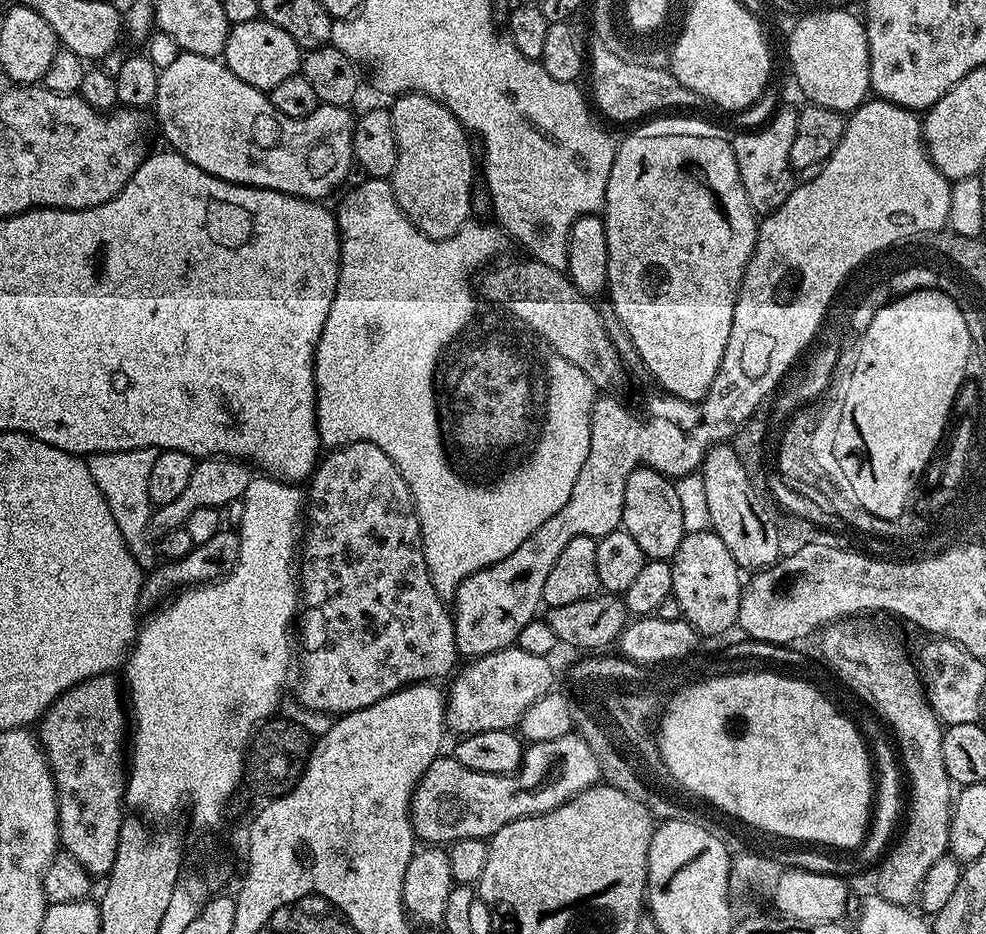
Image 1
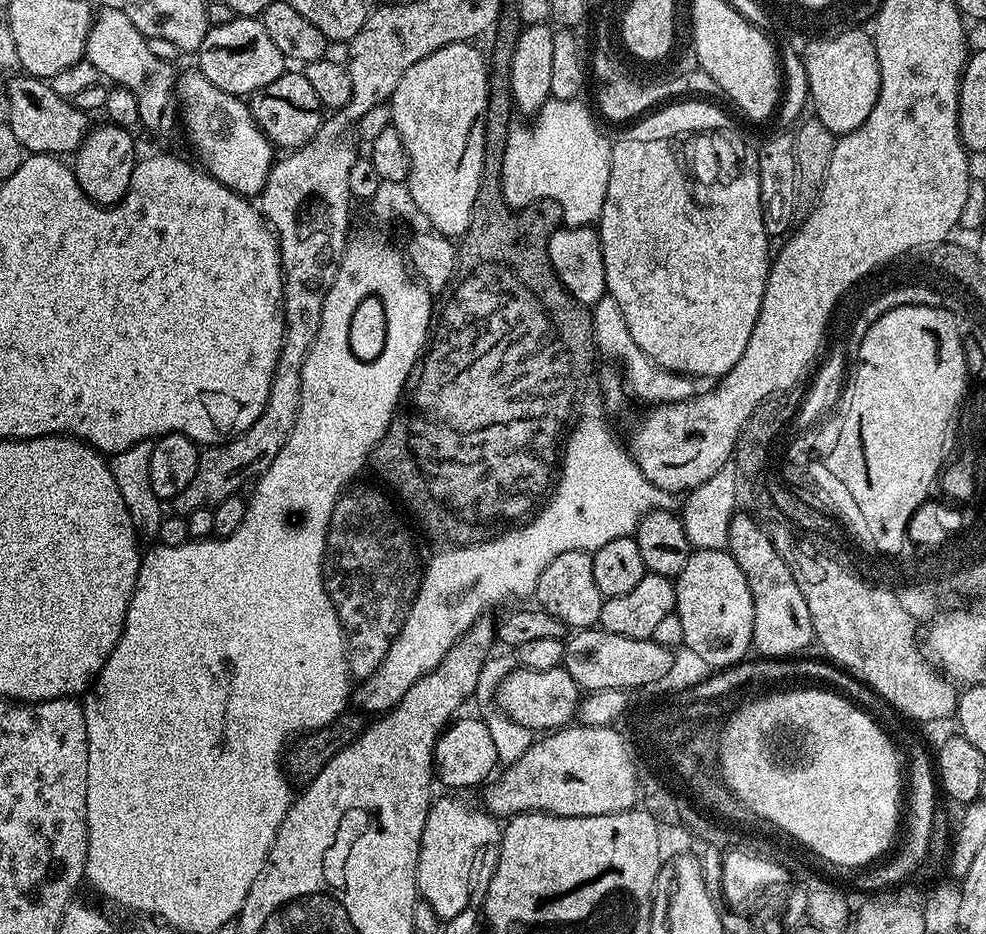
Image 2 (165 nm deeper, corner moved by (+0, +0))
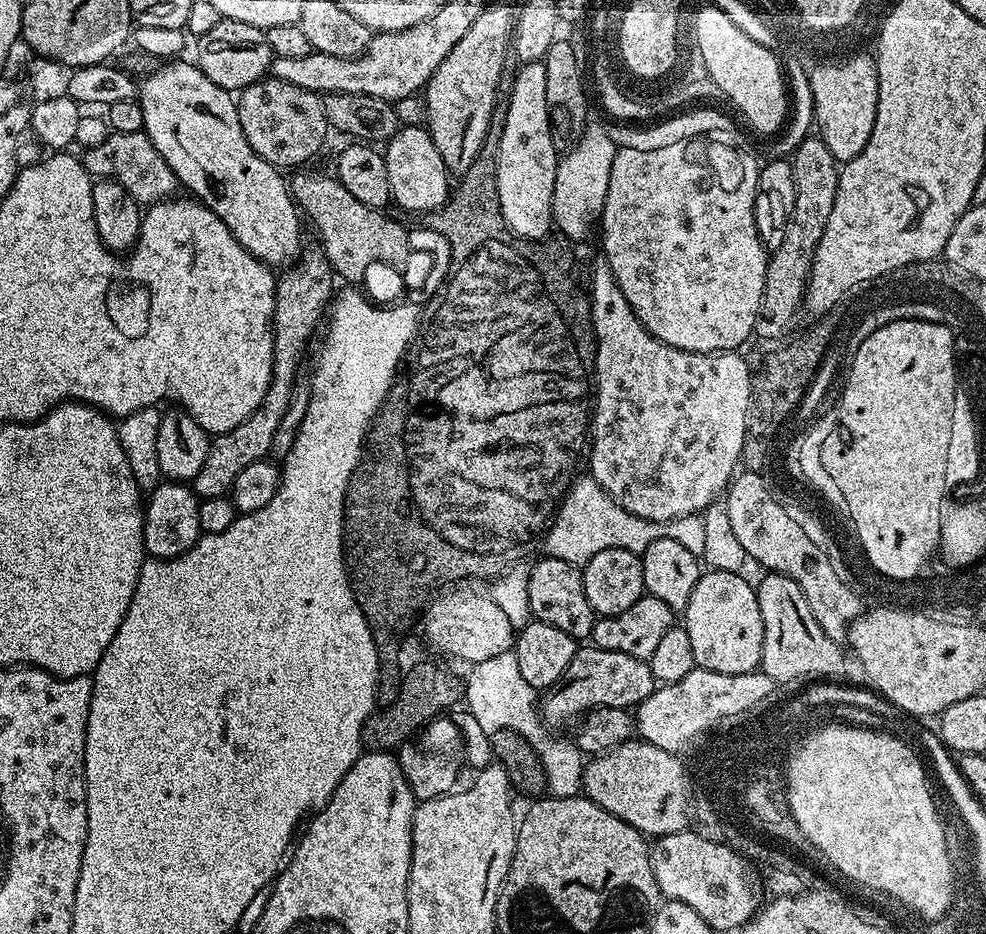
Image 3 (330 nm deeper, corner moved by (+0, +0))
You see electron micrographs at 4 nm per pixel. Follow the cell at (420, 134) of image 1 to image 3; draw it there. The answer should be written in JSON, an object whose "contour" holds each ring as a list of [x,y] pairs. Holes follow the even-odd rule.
{"contour":[[[491,3],[478,22],[466,30],[462,42],[442,58],[442,66],[434,70],[423,89],[426,127],[449,173],[465,172],[480,152],[488,123],[492,120],[492,107],[498,103],[496,87],[504,72],[504,51],[509,51],[513,31],[513,9]]]}

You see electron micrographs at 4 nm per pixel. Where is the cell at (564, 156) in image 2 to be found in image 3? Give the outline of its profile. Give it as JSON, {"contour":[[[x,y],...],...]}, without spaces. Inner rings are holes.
{"contour":[[[589,126],[568,153],[559,157],[552,199],[552,219],[572,240],[580,240],[588,232],[588,223],[603,212],[604,199],[610,186],[610,166],[614,166],[617,146],[610,142],[603,126]]]}

